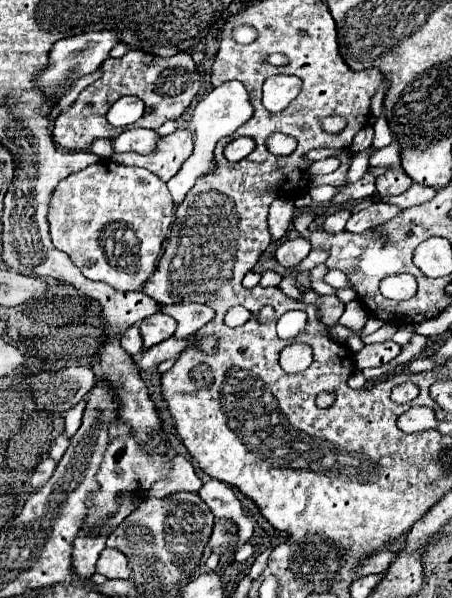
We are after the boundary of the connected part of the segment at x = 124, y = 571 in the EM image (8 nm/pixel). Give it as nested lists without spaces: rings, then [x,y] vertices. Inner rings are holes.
[[[104,548],[96,562],[96,572],[106,578],[130,578],[130,566],[126,556],[116,548]]]

